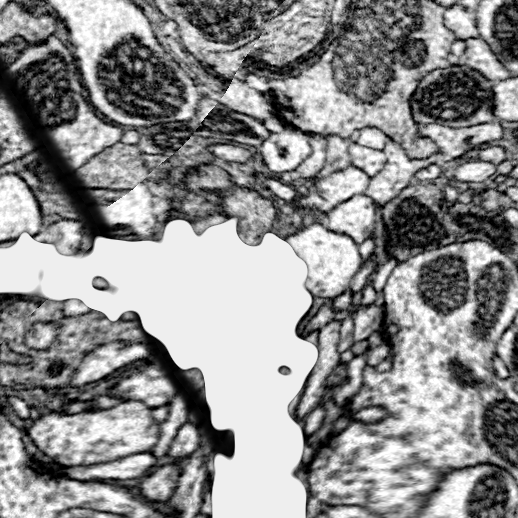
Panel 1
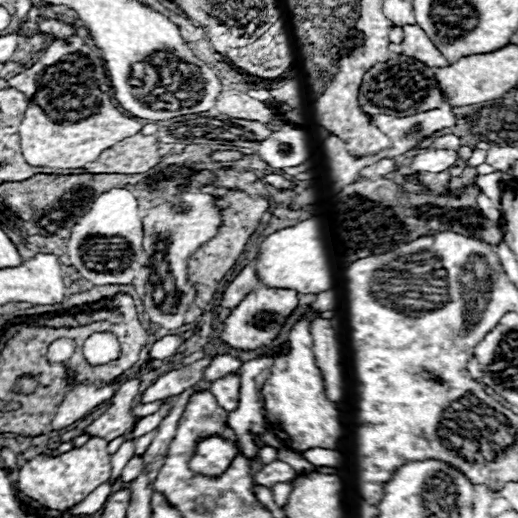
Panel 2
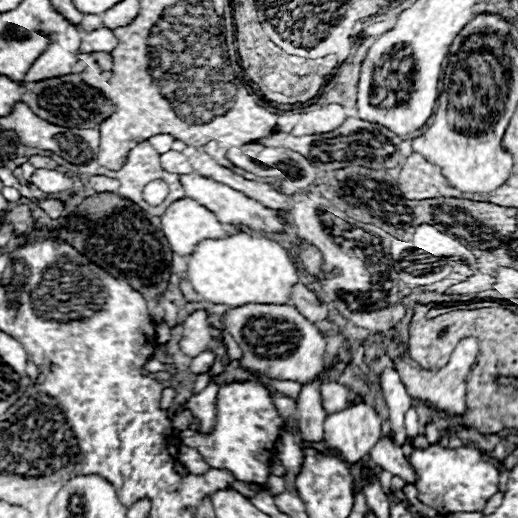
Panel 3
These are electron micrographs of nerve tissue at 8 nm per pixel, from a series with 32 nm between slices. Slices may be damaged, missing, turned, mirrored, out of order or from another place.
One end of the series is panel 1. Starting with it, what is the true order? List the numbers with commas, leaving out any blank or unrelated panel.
1, 2, 3

